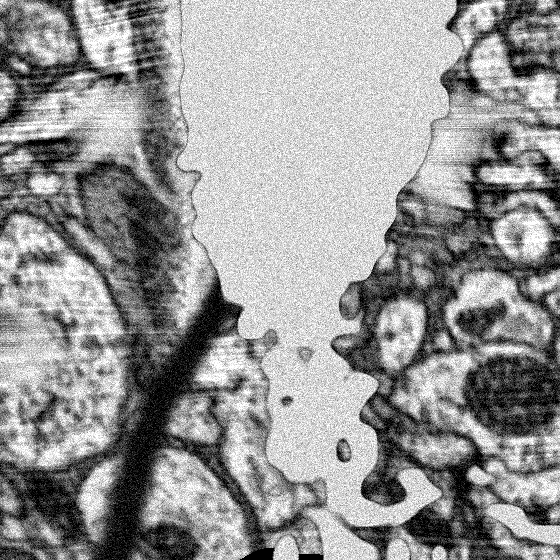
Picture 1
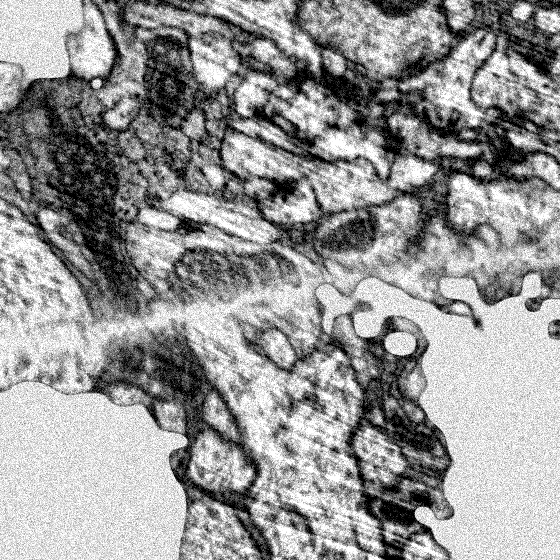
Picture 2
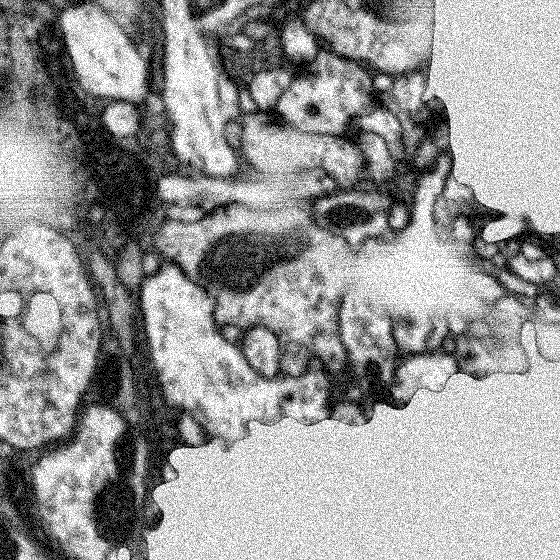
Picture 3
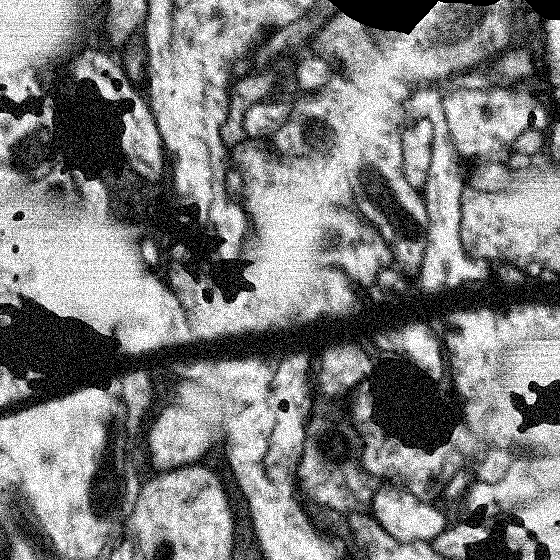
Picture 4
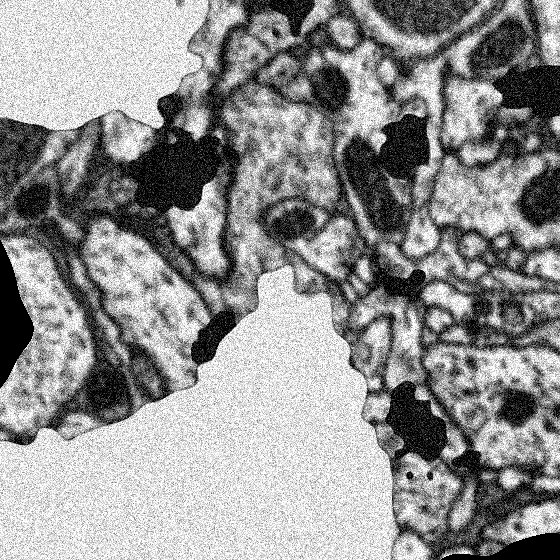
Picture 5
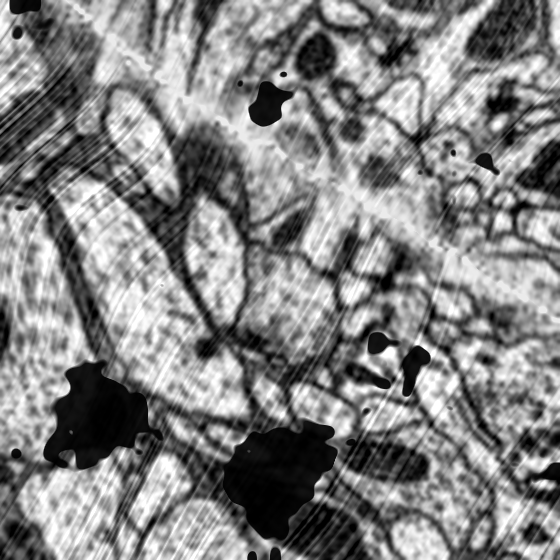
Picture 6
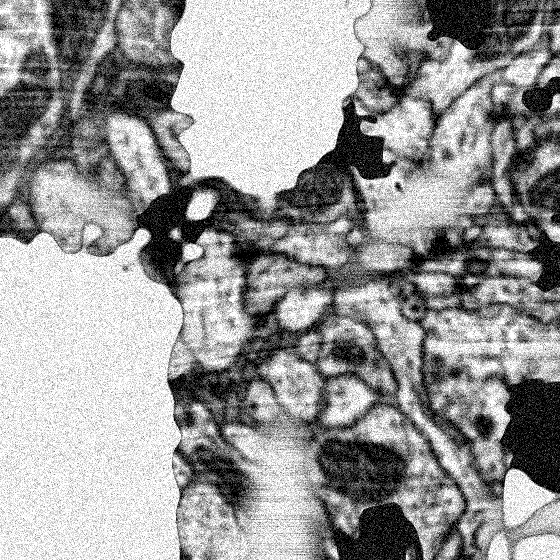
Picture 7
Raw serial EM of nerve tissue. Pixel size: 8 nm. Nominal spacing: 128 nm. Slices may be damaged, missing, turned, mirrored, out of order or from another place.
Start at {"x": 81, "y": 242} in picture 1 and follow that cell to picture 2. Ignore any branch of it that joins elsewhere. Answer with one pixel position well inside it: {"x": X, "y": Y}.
{"x": 49, "y": 222}

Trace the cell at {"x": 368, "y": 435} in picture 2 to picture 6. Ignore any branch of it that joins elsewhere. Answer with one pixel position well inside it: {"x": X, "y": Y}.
{"x": 322, "y": 413}

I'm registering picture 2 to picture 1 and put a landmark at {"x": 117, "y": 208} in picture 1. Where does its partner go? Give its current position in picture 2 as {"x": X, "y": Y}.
{"x": 64, "y": 172}

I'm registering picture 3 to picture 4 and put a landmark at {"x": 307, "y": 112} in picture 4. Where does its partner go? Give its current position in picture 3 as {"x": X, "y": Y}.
{"x": 302, "y": 80}

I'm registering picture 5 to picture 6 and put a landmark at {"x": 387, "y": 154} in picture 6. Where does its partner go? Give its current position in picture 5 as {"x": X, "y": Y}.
{"x": 392, "y": 195}

